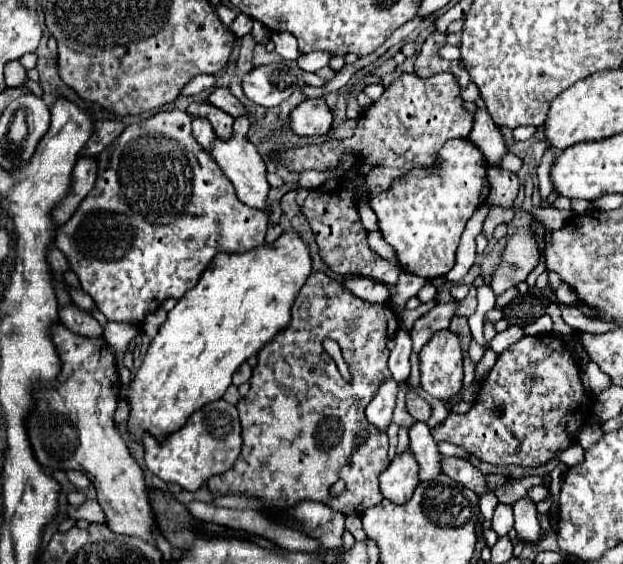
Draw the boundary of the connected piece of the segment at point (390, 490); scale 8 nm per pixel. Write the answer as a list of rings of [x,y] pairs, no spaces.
[[[411,450],[395,454],[389,468],[379,476],[379,486],[385,498],[395,504],[403,504],[413,496],[419,484],[419,464],[411,458]]]

